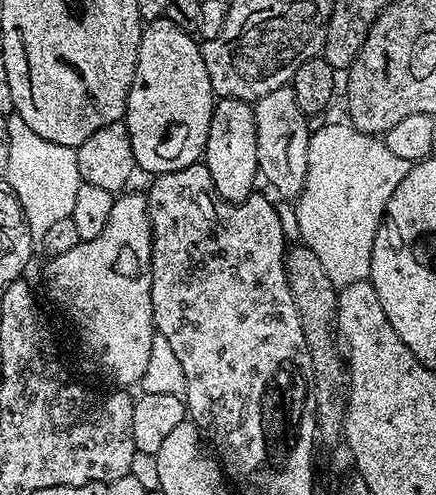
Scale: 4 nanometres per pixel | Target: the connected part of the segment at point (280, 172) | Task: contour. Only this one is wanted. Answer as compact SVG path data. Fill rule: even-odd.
M291 86L277 88L261 97L255 102L254 118L257 129L256 157L261 178L266 179L278 194L297 198L307 178L308 143L312 131L308 127L307 116L296 103L294 89Z

